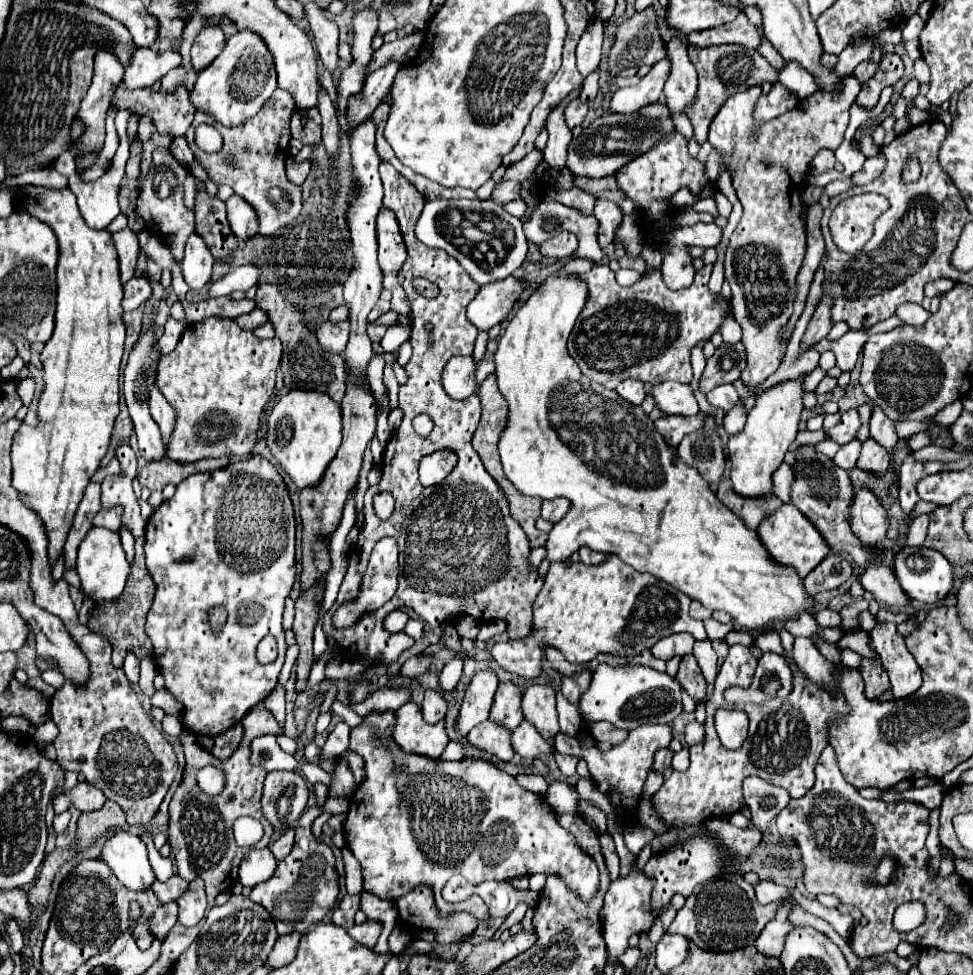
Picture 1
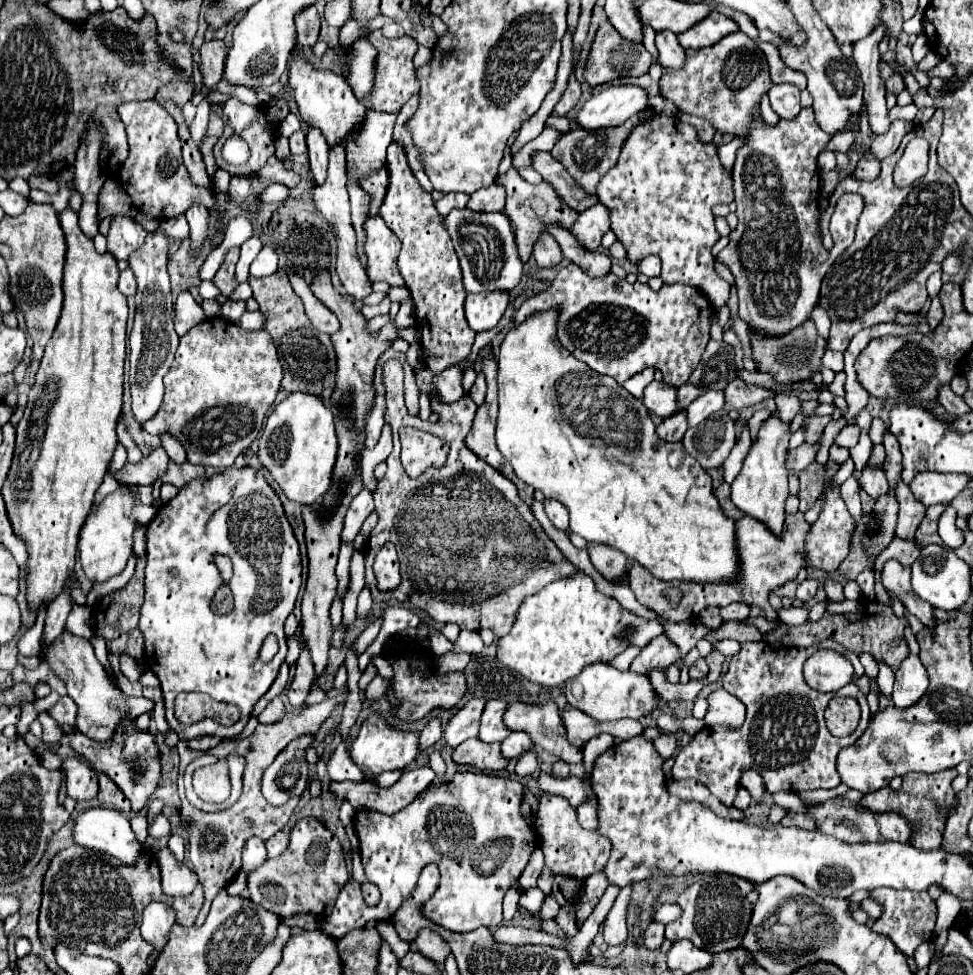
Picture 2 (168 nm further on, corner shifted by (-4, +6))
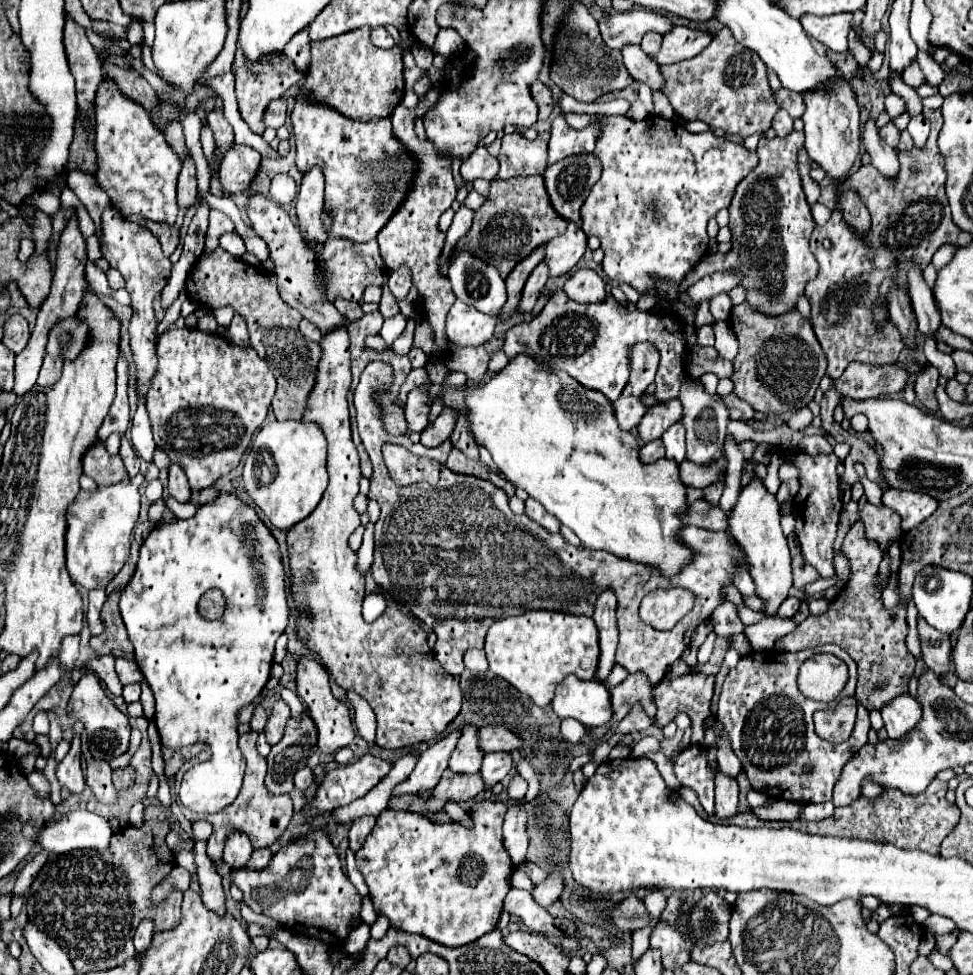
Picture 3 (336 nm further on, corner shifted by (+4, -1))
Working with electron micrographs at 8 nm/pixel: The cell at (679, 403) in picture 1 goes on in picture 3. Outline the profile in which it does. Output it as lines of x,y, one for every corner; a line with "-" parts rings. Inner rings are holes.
619,397
615,401
615,411
617,411
619,427
631,431
633,427
639,425
639,421
649,411
649,407
641,401
641,397

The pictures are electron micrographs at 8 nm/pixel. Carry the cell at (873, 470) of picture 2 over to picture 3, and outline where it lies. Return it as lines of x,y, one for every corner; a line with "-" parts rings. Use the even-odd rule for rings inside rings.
863,503
861,507
861,521
865,523
865,531
869,539
879,541
879,545
885,549
887,543
895,537
901,535
901,519
895,511
891,511
889,507
881,505
871,505
871,503

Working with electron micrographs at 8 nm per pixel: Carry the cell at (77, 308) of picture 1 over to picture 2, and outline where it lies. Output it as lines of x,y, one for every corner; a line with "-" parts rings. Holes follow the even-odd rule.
63,210
59,214
65,238
67,260
63,276
65,302
57,322
57,328
45,348
45,356
39,364
35,384
29,392
25,416
17,424
17,444
13,464
3,484
3,500
7,516
15,534
27,544
27,604
31,612
39,612
41,604
55,600
67,586
71,588
73,604
85,606
87,596
81,590
75,574
75,554
79,530
93,506
95,492
107,474
107,464
117,444
117,416
123,404
124,364
127,357
127,298
117,290
119,268
117,260
107,254
97,254
93,240
89,240
77,224
77,212

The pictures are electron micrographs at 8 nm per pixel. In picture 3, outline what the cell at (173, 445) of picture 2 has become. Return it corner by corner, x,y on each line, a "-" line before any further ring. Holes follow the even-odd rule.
171,463
171,465
169,465
169,483
167,483
167,489
169,489
169,493
171,493
179,503
187,503
189,497
191,497
191,489
189,489
185,471
183,471
177,463

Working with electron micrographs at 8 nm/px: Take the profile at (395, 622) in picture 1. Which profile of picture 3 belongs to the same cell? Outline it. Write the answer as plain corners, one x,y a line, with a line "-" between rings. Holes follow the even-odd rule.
367,751
355,763
327,771
325,781
315,793
315,801
311,803
313,809
309,817
315,813
333,811
337,807
349,805
359,797
365,797
391,771
391,767
391,761
375,757

